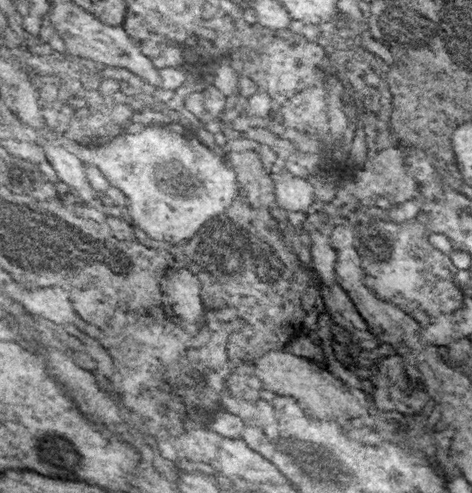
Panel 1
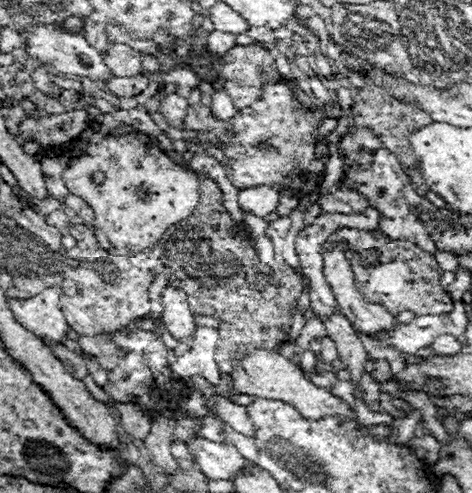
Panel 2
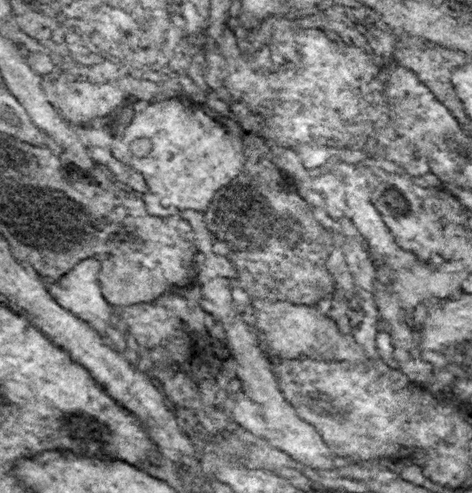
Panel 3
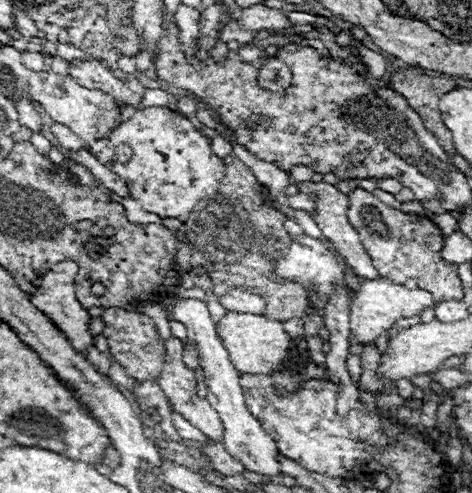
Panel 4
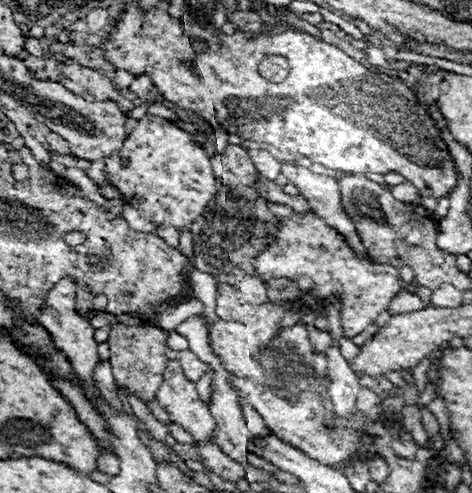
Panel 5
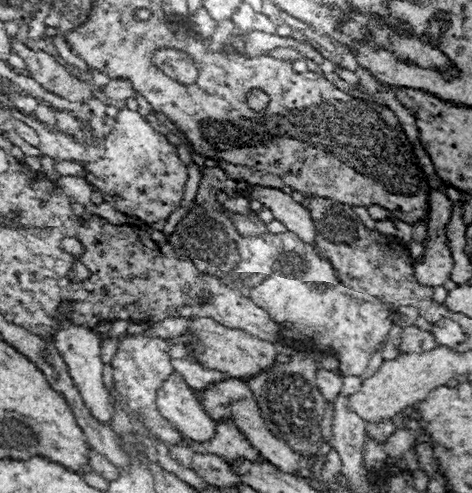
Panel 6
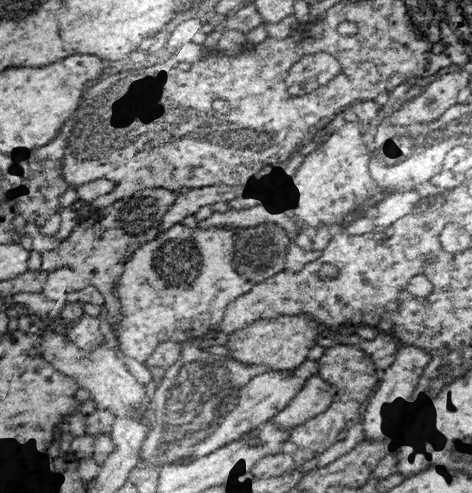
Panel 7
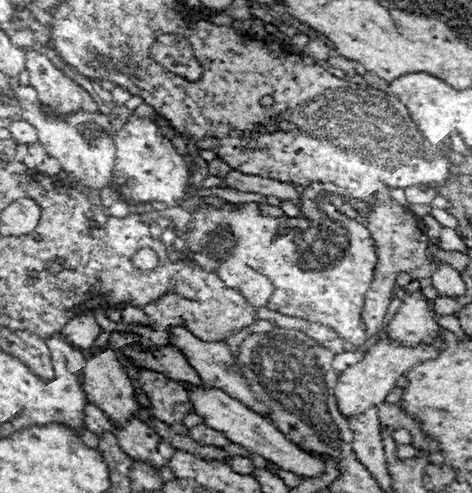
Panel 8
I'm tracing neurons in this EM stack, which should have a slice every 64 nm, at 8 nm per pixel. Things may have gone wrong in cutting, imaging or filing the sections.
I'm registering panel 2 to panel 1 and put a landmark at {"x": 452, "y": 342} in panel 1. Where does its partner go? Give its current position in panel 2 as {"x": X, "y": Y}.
{"x": 440, "y": 345}

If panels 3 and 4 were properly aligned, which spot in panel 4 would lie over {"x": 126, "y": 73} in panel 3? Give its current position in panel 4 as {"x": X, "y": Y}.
{"x": 116, "y": 77}

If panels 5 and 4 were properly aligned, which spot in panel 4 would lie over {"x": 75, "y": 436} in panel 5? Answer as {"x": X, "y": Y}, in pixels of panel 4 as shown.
{"x": 74, "y": 424}

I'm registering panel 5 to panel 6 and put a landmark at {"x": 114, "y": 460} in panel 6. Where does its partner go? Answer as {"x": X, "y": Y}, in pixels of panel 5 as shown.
{"x": 113, "y": 454}

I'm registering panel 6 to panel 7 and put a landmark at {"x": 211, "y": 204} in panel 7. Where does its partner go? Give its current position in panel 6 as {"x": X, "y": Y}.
{"x": 259, "y": 204}

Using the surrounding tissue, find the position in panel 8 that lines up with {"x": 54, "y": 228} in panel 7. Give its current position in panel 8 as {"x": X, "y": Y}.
{"x": 461, "y": 235}

